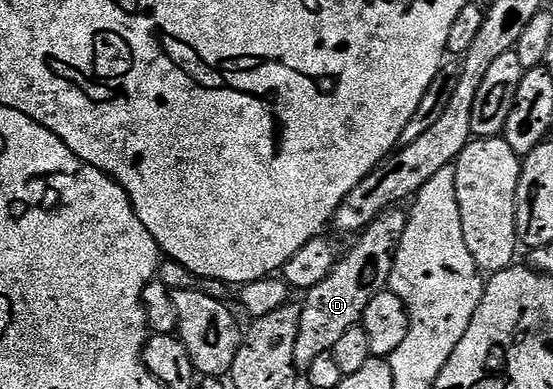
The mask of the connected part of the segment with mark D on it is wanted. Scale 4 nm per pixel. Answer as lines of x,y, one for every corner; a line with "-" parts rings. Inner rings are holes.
402,209
383,211
353,240
354,248
339,258
328,277
308,291
306,303
301,304
302,316
296,337
296,365
299,372
309,372
316,357
331,354
336,341
340,341
348,329
361,324
368,301
387,290
394,255
398,251
398,240
404,233
407,218
407,212

